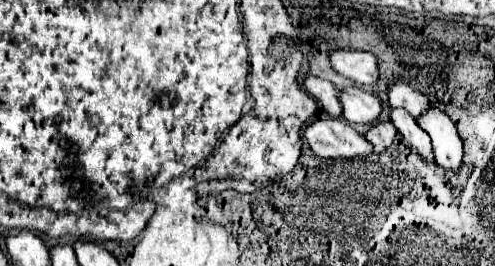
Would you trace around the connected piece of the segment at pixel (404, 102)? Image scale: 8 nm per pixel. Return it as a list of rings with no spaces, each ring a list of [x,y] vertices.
[[[397,83],[389,89],[389,103],[393,107],[401,107],[401,109],[407,109],[415,119],[423,113],[423,111],[429,111],[433,105],[431,101],[427,99],[427,95],[411,89],[407,83]]]

